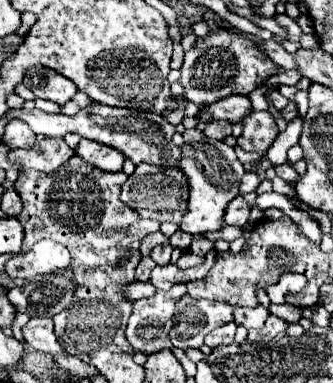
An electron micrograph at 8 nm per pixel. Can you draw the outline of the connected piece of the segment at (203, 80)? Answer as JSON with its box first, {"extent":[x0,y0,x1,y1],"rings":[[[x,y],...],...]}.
{"extent":[180,30,278,108],"rings":[[[210,30],[208,36],[198,38],[194,48],[184,54],[184,64],[180,68],[180,84],[186,90],[186,100],[202,108],[232,94],[250,94],[276,74],[278,66],[266,54],[262,54],[252,40],[228,30]]]}

